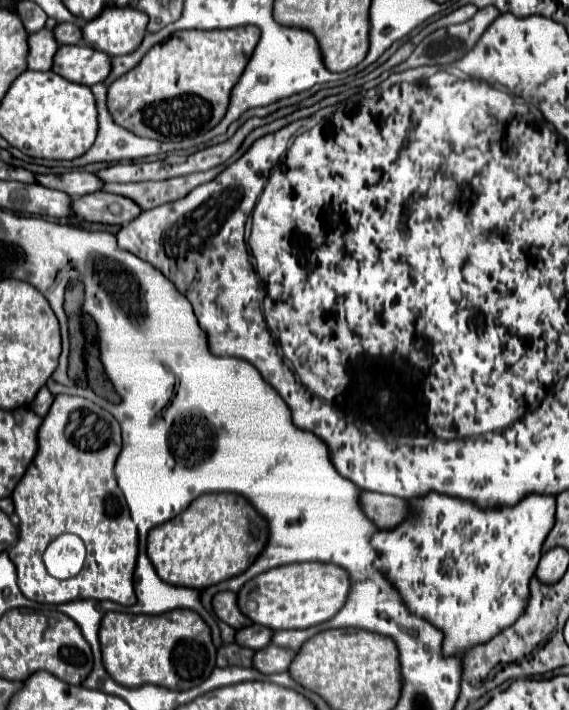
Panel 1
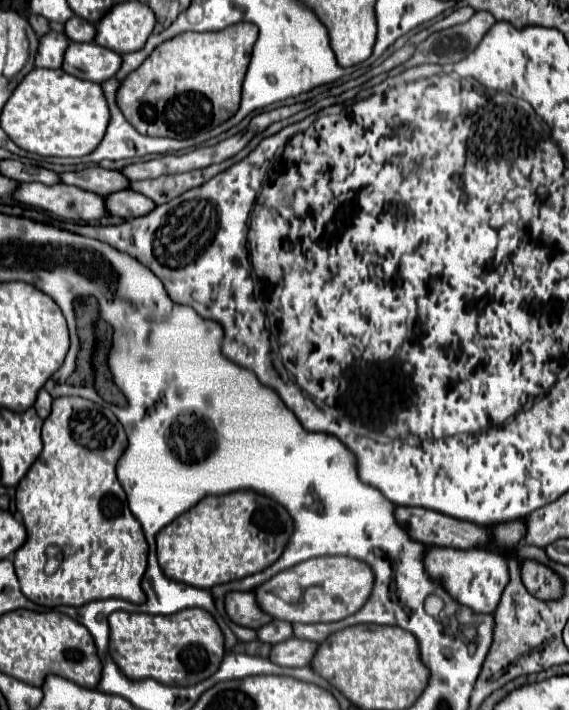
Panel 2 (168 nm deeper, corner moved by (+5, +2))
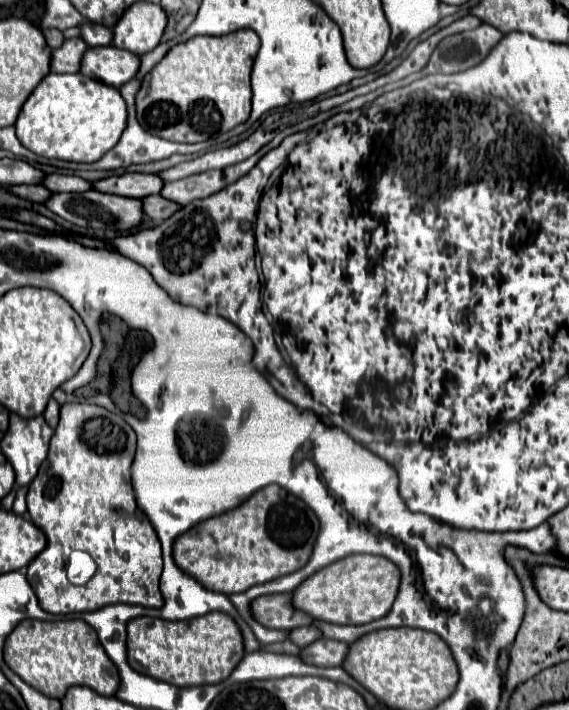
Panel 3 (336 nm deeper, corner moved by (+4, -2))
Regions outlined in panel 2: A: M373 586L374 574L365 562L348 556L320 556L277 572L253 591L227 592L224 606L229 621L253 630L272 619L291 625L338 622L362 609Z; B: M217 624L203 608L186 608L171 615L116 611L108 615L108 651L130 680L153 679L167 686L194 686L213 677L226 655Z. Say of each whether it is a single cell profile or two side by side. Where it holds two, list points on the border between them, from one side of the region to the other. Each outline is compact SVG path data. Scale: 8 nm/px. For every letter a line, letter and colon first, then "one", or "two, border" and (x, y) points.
A: two, border (252, 591), (255, 603), (272, 618)
B: one

